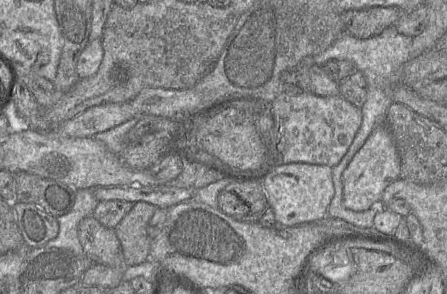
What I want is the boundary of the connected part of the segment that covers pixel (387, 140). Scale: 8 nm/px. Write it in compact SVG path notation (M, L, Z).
M380 124L375 127L342 174L344 207L352 211L365 211L378 206L385 188L399 179L400 174L401 160L393 137L386 125Z

